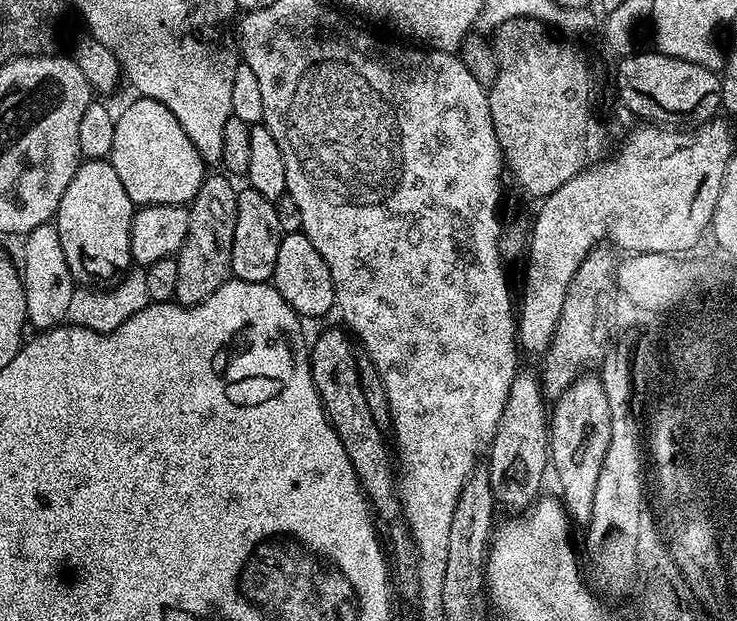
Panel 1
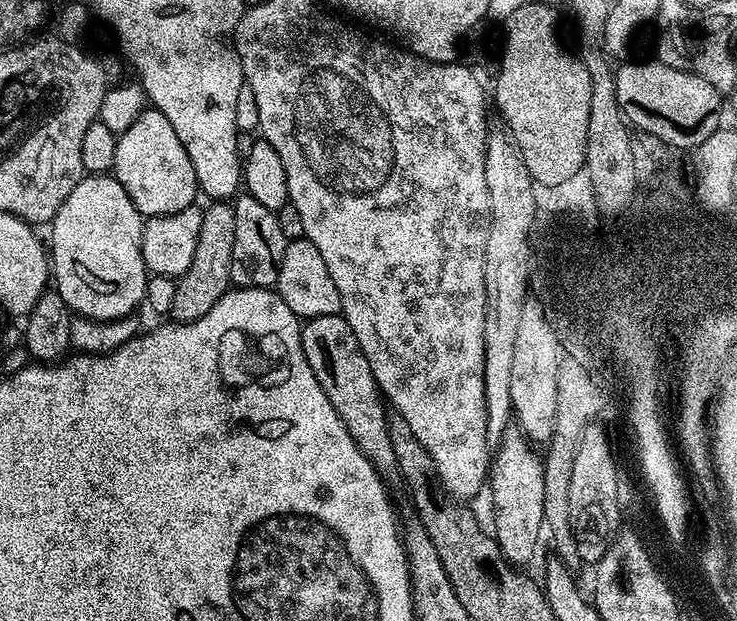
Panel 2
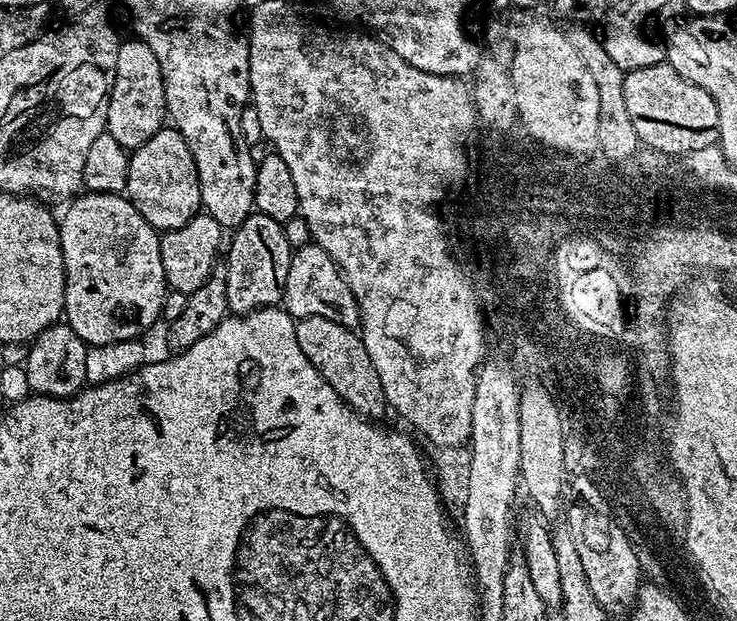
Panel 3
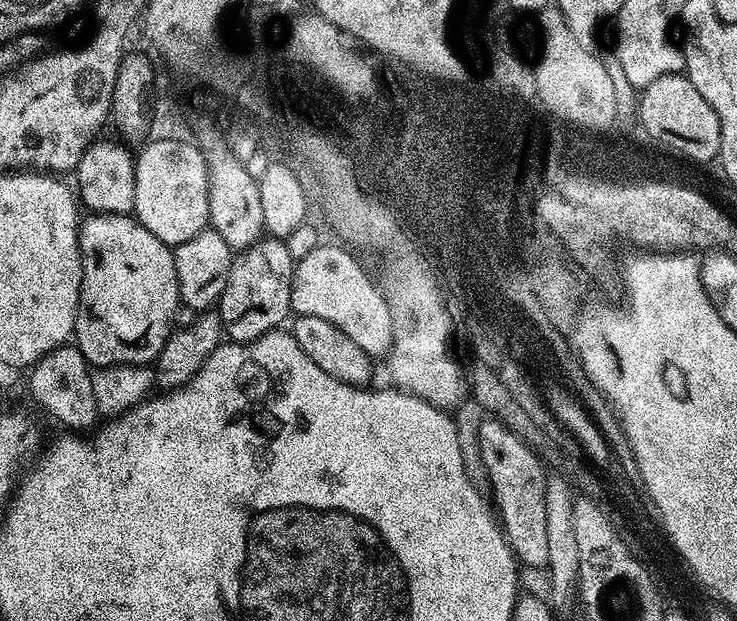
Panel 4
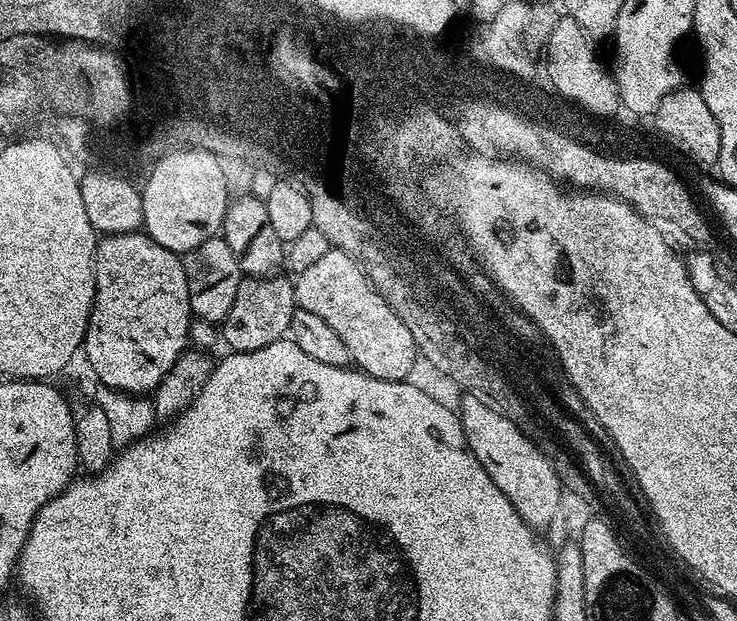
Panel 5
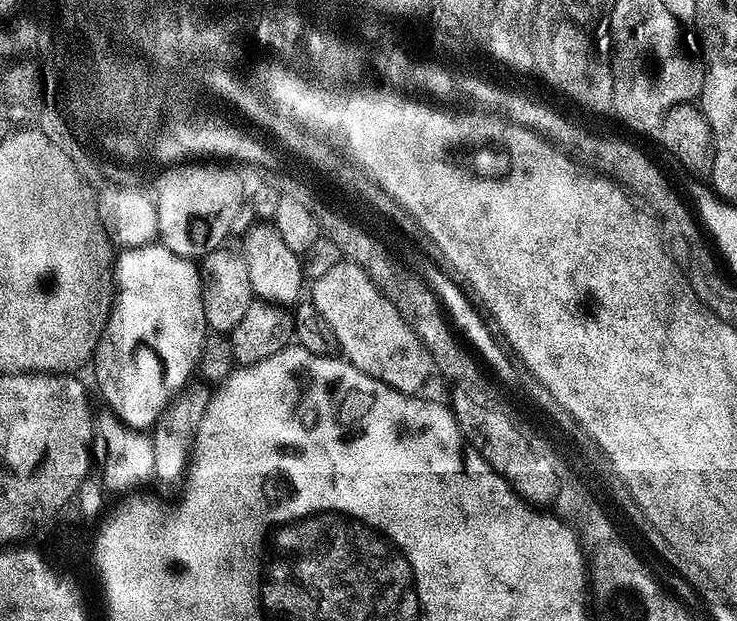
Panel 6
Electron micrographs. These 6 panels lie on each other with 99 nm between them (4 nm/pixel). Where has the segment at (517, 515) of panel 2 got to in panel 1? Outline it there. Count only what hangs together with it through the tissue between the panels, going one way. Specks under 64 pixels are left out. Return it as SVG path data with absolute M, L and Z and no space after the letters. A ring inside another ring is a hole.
M517 371L487 456L486 467L497 505L512 508L508 510L531 508L541 495L544 471L550 468L550 408L535 371Z

